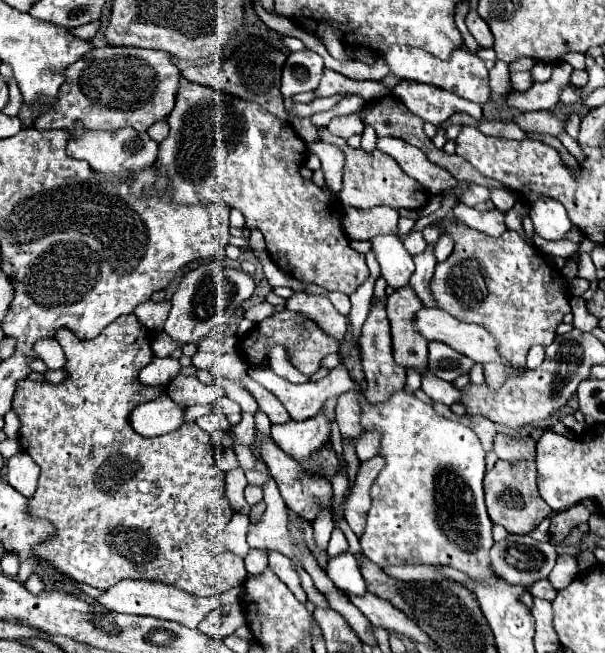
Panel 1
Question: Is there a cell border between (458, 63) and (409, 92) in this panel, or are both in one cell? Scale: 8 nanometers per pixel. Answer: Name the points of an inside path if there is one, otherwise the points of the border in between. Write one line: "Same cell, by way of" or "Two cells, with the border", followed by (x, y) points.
Two cells, with the border (401, 80), (427, 83), (440, 87), (440, 89), (445, 89), (482, 106)

